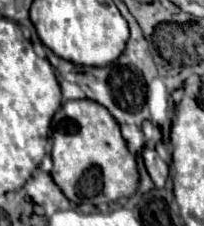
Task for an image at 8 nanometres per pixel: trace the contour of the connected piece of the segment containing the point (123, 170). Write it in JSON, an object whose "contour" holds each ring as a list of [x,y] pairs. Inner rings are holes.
{"contour":[[[67,100],[51,120],[53,180],[73,204],[103,204],[133,196],[139,184],[135,156],[127,150],[115,118],[93,100]]]}

